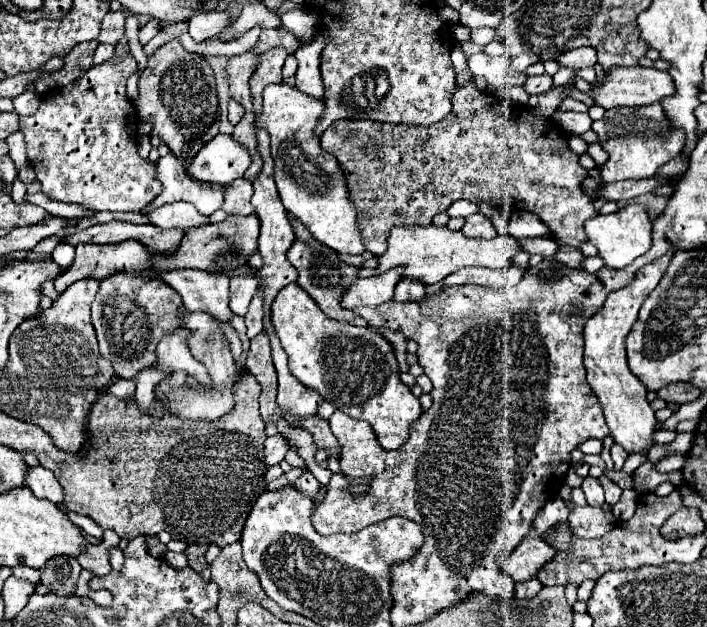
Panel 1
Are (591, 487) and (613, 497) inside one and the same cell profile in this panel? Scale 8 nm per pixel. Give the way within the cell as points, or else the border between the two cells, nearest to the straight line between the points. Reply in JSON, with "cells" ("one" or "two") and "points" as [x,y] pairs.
{"cells":"two","points":[[599,479],[599,482],[601,483],[601,486],[604,490],[605,503]]}

